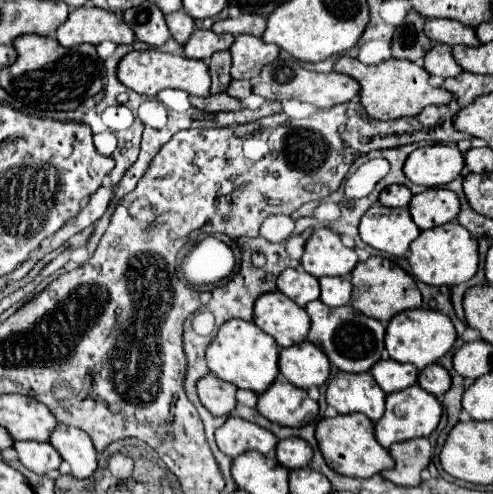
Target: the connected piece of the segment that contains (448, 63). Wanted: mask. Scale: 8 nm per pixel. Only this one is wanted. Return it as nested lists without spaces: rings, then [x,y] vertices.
[[[434,44],[434,48],[424,56],[424,68],[442,78],[458,76],[462,72],[462,66],[454,60],[452,48],[448,44]]]

